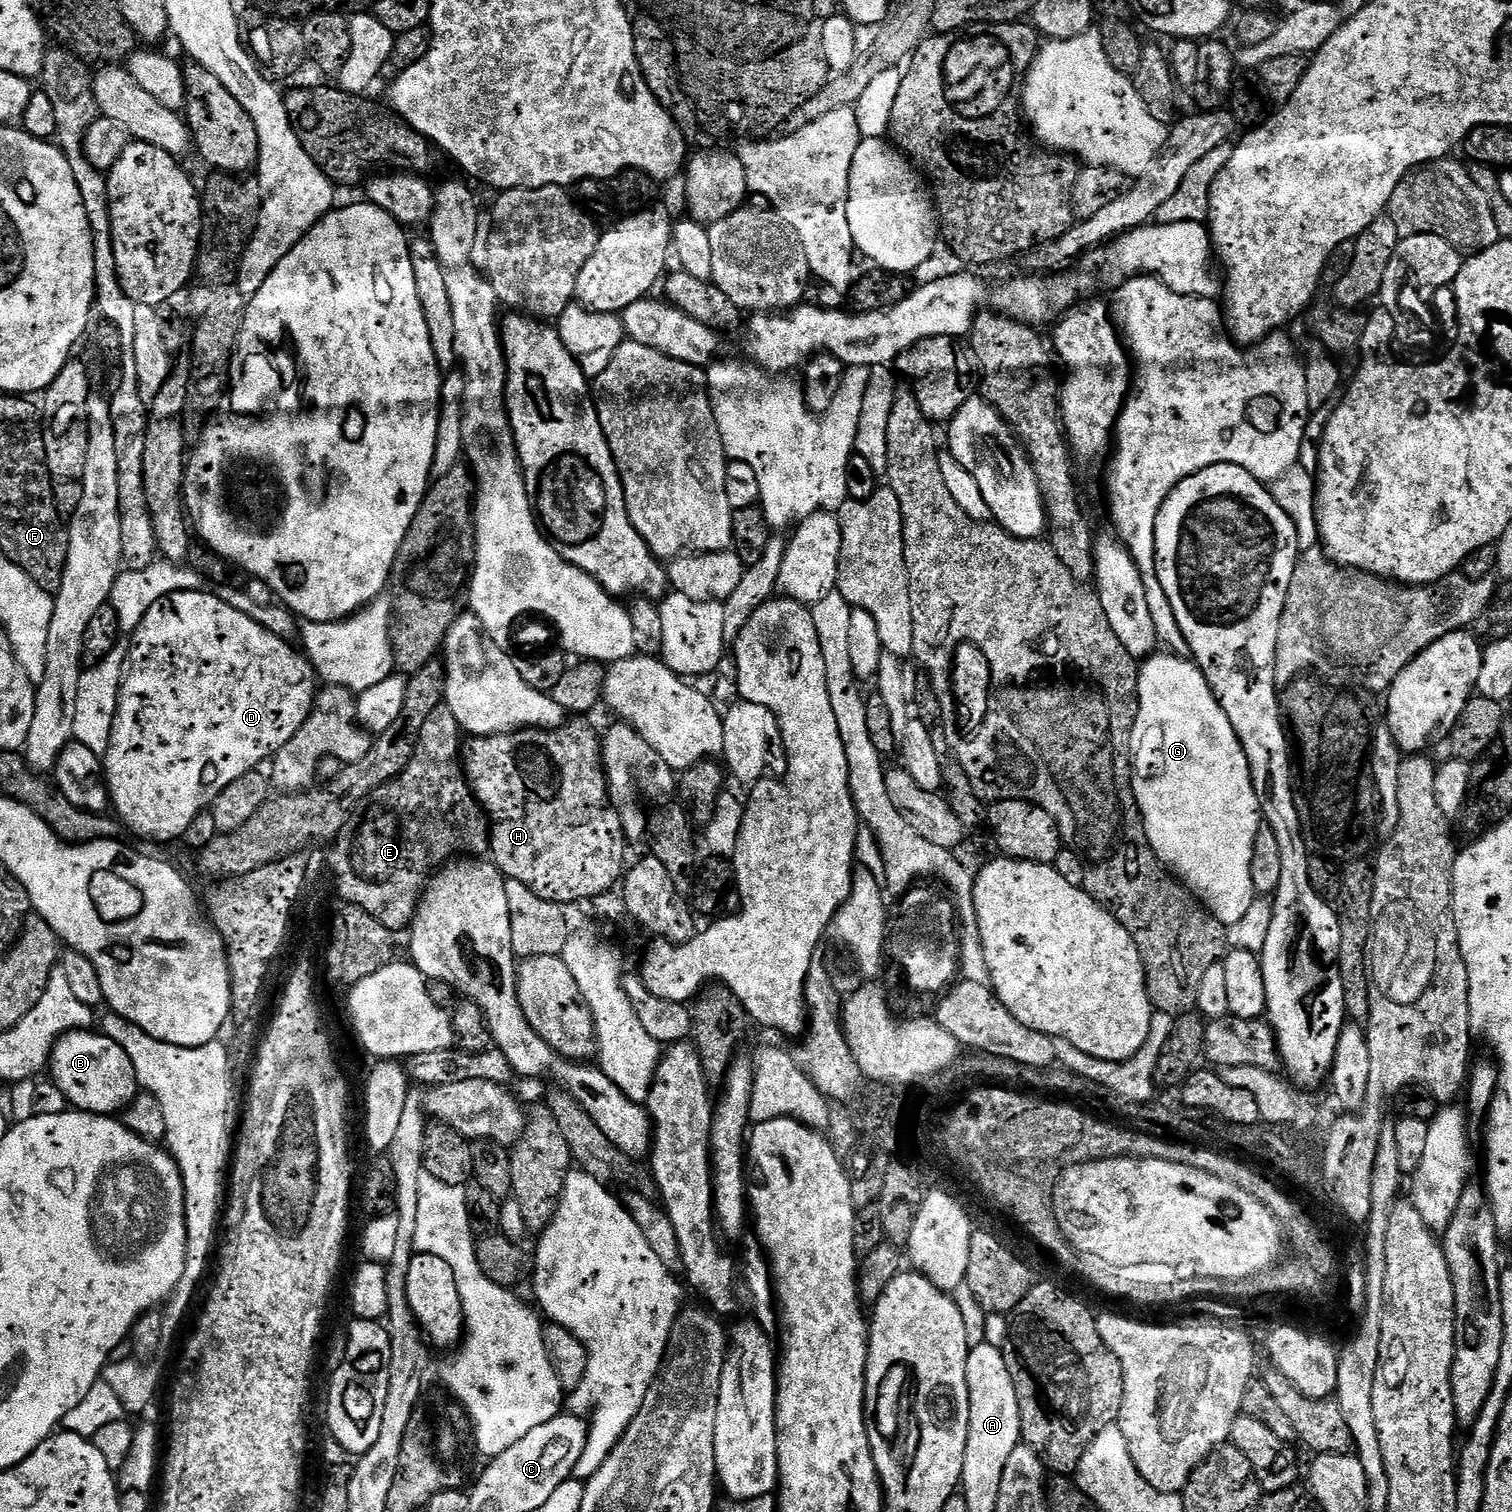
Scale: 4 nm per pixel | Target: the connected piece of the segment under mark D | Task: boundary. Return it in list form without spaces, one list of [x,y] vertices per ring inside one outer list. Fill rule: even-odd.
[[[199,590],[193,592],[176,592],[162,598],[147,610],[144,621],[134,633],[136,645],[128,652],[128,663],[124,669],[124,681],[120,684],[120,699],[117,702],[114,726],[109,736],[109,746],[102,755],[104,777],[108,779],[108,795],[111,807],[116,808],[115,815],[119,823],[132,832],[145,836],[148,840],[176,840],[183,837],[187,827],[195,816],[211,809],[212,803],[242,774],[259,769],[260,763],[271,761],[282,746],[298,733],[299,728],[314,712],[318,693],[318,677],[312,669],[312,663],[303,651],[291,648],[289,641],[264,629],[258,622],[239,613],[233,606],[220,599],[219,595]]]

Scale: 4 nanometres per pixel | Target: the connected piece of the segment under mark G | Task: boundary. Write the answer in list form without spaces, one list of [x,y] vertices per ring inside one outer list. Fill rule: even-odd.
[[[1154,654],[1154,655],[1152,655],[1152,656],[1150,656],[1150,657],[1149,657],[1149,658],[1148,658],[1148,659],[1145,659],[1145,660],[1144,660],[1144,661],[1143,661],[1143,663],[1141,663],[1141,664],[1140,664],[1140,665],[1139,665],[1139,668],[1138,668],[1138,671],[1139,671],[1139,674],[1140,674],[1140,677],[1139,677],[1139,678],[1138,678],[1138,702],[1139,702],[1139,703],[1140,703],[1140,709],[1139,709],[1139,710],[1138,710],[1138,714],[1137,714],[1137,715],[1136,715],[1136,721],[1135,721],[1135,722],[1134,722],[1134,730],[1133,730],[1133,731],[1132,731],[1132,774],[1133,774],[1133,777],[1132,777],[1132,789],[1133,789],[1133,790],[1134,790],[1134,794],[1135,794],[1135,795],[1136,795],[1136,804],[1137,804],[1137,805],[1138,805],[1138,807],[1140,807],[1140,817],[1142,817],[1142,818],[1143,818],[1143,819],[1144,819],[1144,832],[1145,832],[1145,833],[1146,833],[1146,835],[1147,835],[1147,836],[1148,836],[1148,844],[1149,844],[1149,845],[1150,845],[1150,847],[1152,847],[1152,848],[1153,848],[1153,850],[1154,850],[1154,851],[1156,851],[1156,857],[1158,857],[1158,858],[1159,858],[1159,859],[1160,859],[1160,863],[1161,863],[1161,864],[1163,864],[1163,865],[1164,865],[1164,867],[1165,867],[1165,868],[1167,868],[1167,869],[1169,869],[1169,870],[1171,870],[1171,871],[1172,871],[1172,872],[1173,872],[1173,873],[1174,873],[1174,875],[1175,875],[1175,877],[1176,877],[1176,879],[1177,879],[1177,880],[1179,880],[1179,881],[1180,881],[1180,883],[1181,883],[1181,884],[1183,884],[1183,885],[1184,885],[1184,887],[1185,887],[1185,888],[1187,888],[1187,889],[1188,889],[1188,891],[1189,891],[1189,892],[1191,892],[1191,893],[1192,893],[1192,895],[1193,895],[1193,896],[1195,896],[1195,897],[1196,897],[1196,899],[1197,899],[1197,900],[1199,900],[1199,901],[1200,901],[1200,903],[1201,903],[1201,904],[1203,904],[1203,905],[1204,905],[1204,907],[1205,907],[1205,908],[1207,908],[1207,910],[1208,910],[1208,912],[1209,912],[1209,913],[1210,913],[1210,914],[1211,914],[1211,915],[1212,915],[1212,916],[1213,916],[1213,917],[1214,917],[1214,918],[1218,918],[1218,922],[1219,922],[1219,923],[1220,923],[1220,924],[1223,924],[1223,925],[1225,925],[1225,926],[1227,926],[1227,925],[1230,925],[1230,924],[1234,924],[1234,923],[1236,923],[1236,922],[1238,922],[1238,920],[1239,920],[1239,919],[1240,919],[1240,918],[1243,918],[1243,917],[1245,917],[1245,915],[1246,915],[1246,910],[1249,910],[1249,909],[1250,909],[1250,906],[1251,906],[1251,904],[1252,904],[1252,902],[1253,902],[1253,901],[1254,901],[1254,894],[1252,894],[1252,891],[1254,891],[1254,885],[1253,885],[1253,883],[1252,883],[1252,875],[1251,875],[1251,874],[1250,874],[1250,862],[1251,862],[1251,861],[1252,861],[1252,859],[1253,859],[1253,858],[1254,858],[1254,842],[1255,842],[1255,841],[1256,841],[1256,835],[1257,835],[1257,834],[1258,834],[1258,830],[1259,830],[1259,829],[1260,829],[1260,827],[1262,827],[1262,813],[1261,813],[1261,810],[1260,810],[1260,803],[1259,803],[1259,802],[1258,802],[1258,798],[1257,798],[1257,797],[1256,797],[1256,795],[1255,795],[1255,794],[1254,794],[1254,790],[1253,790],[1253,789],[1252,789],[1252,785],[1251,785],[1251,783],[1249,783],[1249,781],[1248,781],[1248,780],[1247,780],[1247,779],[1244,779],[1244,778],[1248,778],[1248,777],[1250,777],[1250,766],[1249,766],[1249,765],[1248,765],[1248,759],[1247,759],[1247,758],[1246,758],[1246,754],[1245,754],[1245,753],[1244,753],[1244,751],[1243,751],[1243,750],[1242,750],[1242,746],[1241,746],[1241,745],[1240,745],[1240,743],[1239,743],[1239,742],[1238,742],[1238,734],[1234,734],[1234,726],[1230,726],[1230,718],[1226,718],[1226,714],[1225,714],[1225,713],[1224,713],[1224,711],[1223,711],[1223,710],[1222,710],[1222,706],[1221,706],[1221,705],[1220,705],[1220,703],[1218,703],[1218,701],[1217,701],[1217,700],[1216,700],[1216,696],[1215,696],[1215,695],[1214,695],[1214,694],[1213,694],[1213,692],[1212,692],[1212,688],[1211,688],[1211,687],[1210,687],[1210,686],[1209,686],[1209,685],[1208,685],[1208,683],[1207,683],[1207,682],[1206,682],[1206,678],[1205,678],[1205,677],[1204,677],[1204,676],[1203,676],[1203,674],[1202,674],[1202,673],[1201,673],[1201,672],[1200,672],[1200,669],[1199,669],[1199,668],[1197,668],[1197,667],[1196,667],[1196,665],[1195,665],[1195,663],[1193,663],[1193,661],[1192,661],[1192,660],[1191,660],[1191,659],[1188,659],[1188,658],[1185,658],[1185,660],[1183,660],[1183,658],[1182,658],[1182,657],[1180,657],[1180,656],[1160,656],[1160,655],[1161,655],[1161,654]],[[1216,776],[1242,776],[1242,778],[1243,778],[1243,779],[1244,779],[1244,780],[1224,780],[1224,781],[1222,781],[1222,782],[1221,782],[1221,784],[1220,784],[1220,785],[1218,785],[1218,786],[1217,786],[1217,788],[1216,788]]]

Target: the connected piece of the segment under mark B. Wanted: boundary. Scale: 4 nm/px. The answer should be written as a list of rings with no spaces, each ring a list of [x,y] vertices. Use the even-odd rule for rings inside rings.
[[[96,1030],[68,1032],[52,1047],[50,1080],[62,1090],[67,1103],[77,1112],[111,1116],[124,1112],[138,1093],[134,1062],[110,1037]]]

